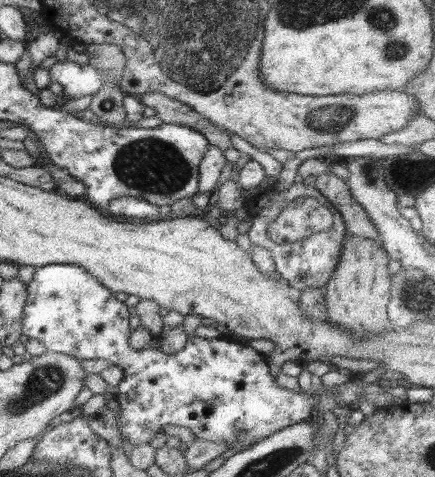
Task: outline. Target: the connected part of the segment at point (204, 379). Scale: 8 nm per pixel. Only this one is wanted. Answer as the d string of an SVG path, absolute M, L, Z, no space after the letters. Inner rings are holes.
M80 266L35 267L33 279L26 284L26 288L28 295L22 318L24 339L37 340L47 347L48 351L66 354L79 361L89 358L94 361L107 360L111 365L123 369L124 375L117 385L114 399L119 402L117 417L120 433L132 445L145 444L162 432L163 426L175 424L189 428L190 432L201 440L223 441L231 450L245 450L286 426L308 421L318 403L314 393L323 393L323 389L334 392L332 396L336 398L338 405L353 404L361 396L366 396L369 402L380 408L389 407L394 402L394 397L387 392L387 387L380 386L378 382L357 384L357 381L348 381L335 386L323 385L314 392L294 392L279 386L269 371L269 360L266 356L253 349L250 342L246 344L238 342L237 339L220 337L206 340L193 336L182 350L174 354L166 354L161 347L133 349L129 346L129 337L133 332L129 327L130 308ZM237 431L243 431L244 437L239 437Z

